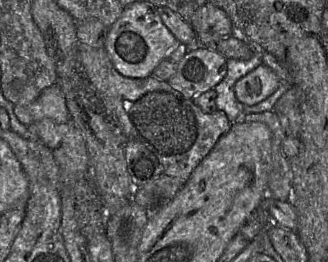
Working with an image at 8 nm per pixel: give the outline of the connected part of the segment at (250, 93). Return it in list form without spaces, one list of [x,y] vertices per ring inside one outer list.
[[[261,64],[235,83],[235,95],[245,106],[252,106],[272,95],[281,83],[270,67]]]

